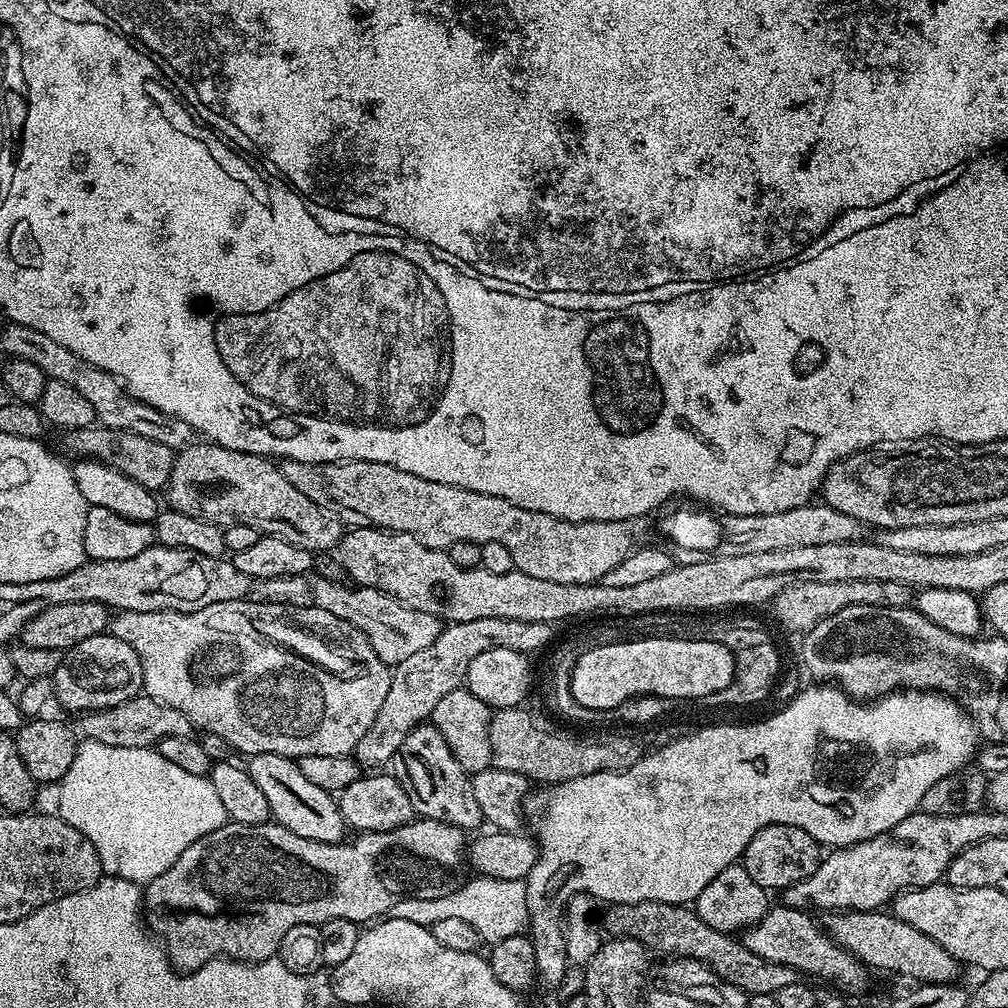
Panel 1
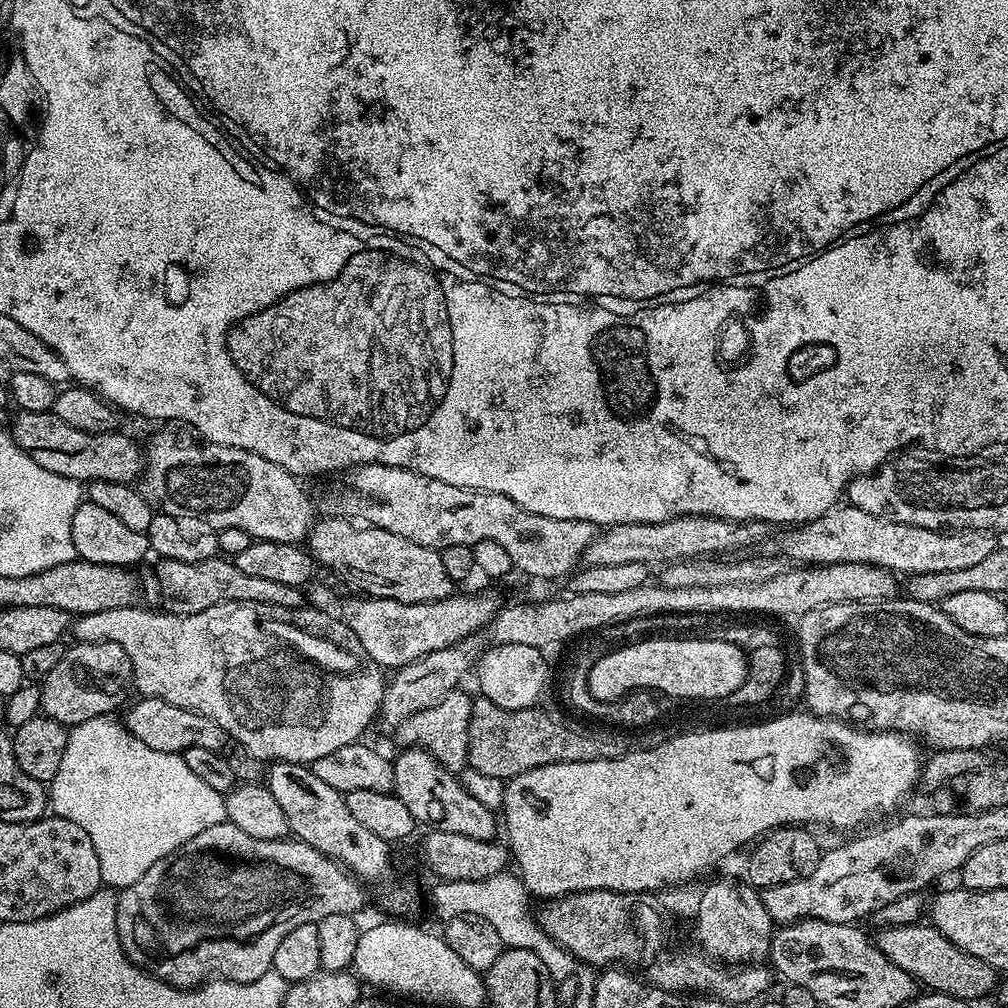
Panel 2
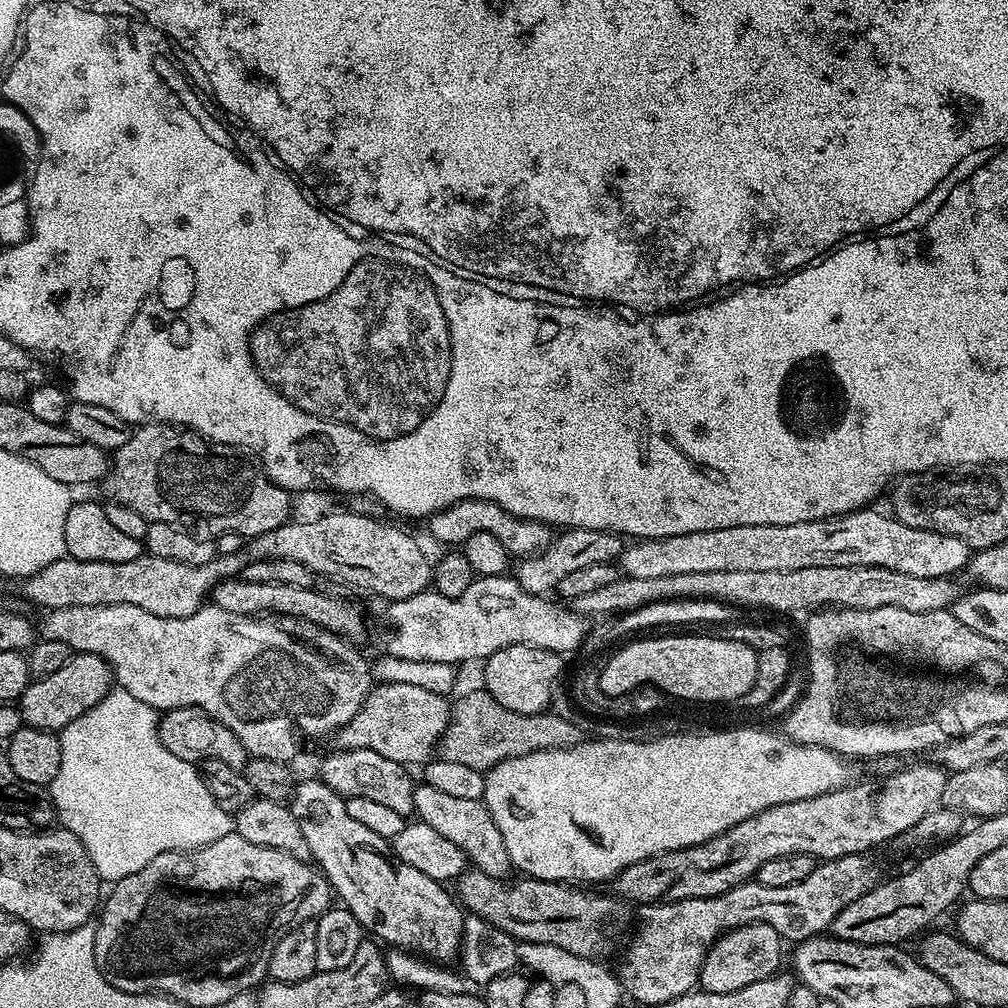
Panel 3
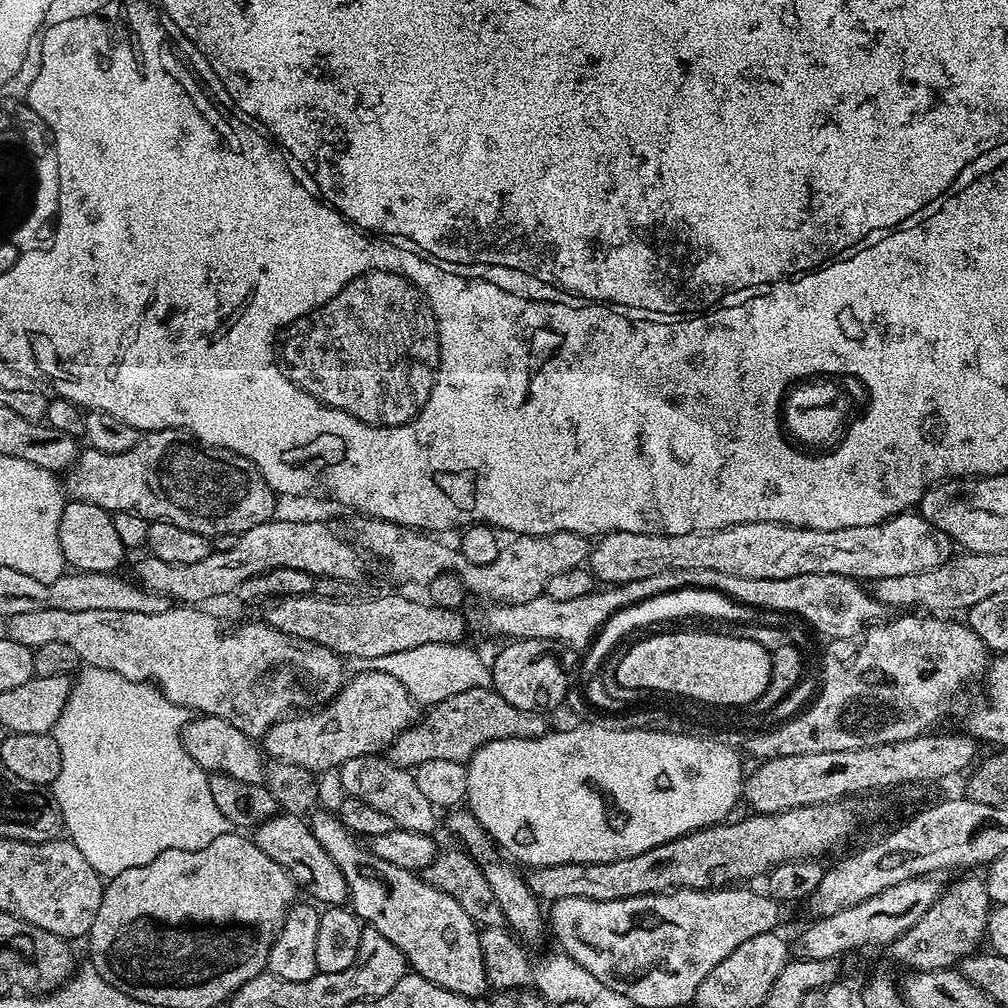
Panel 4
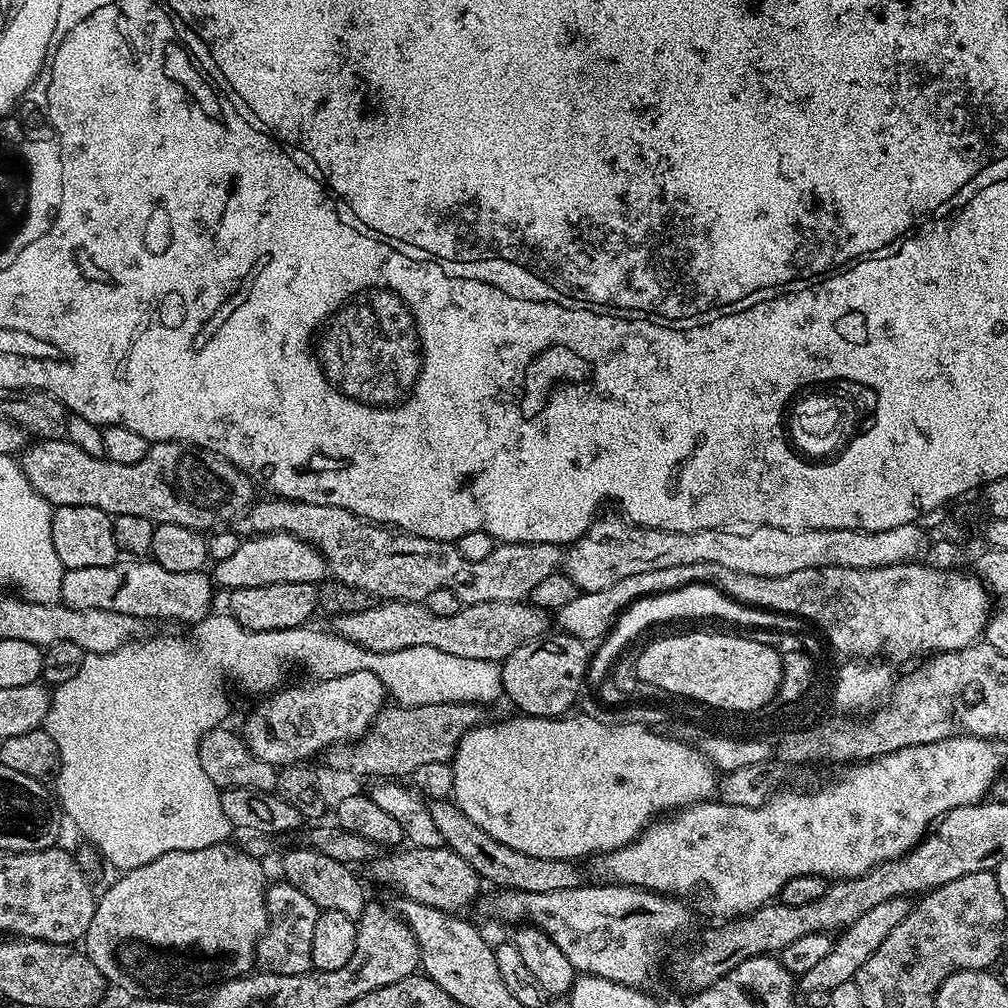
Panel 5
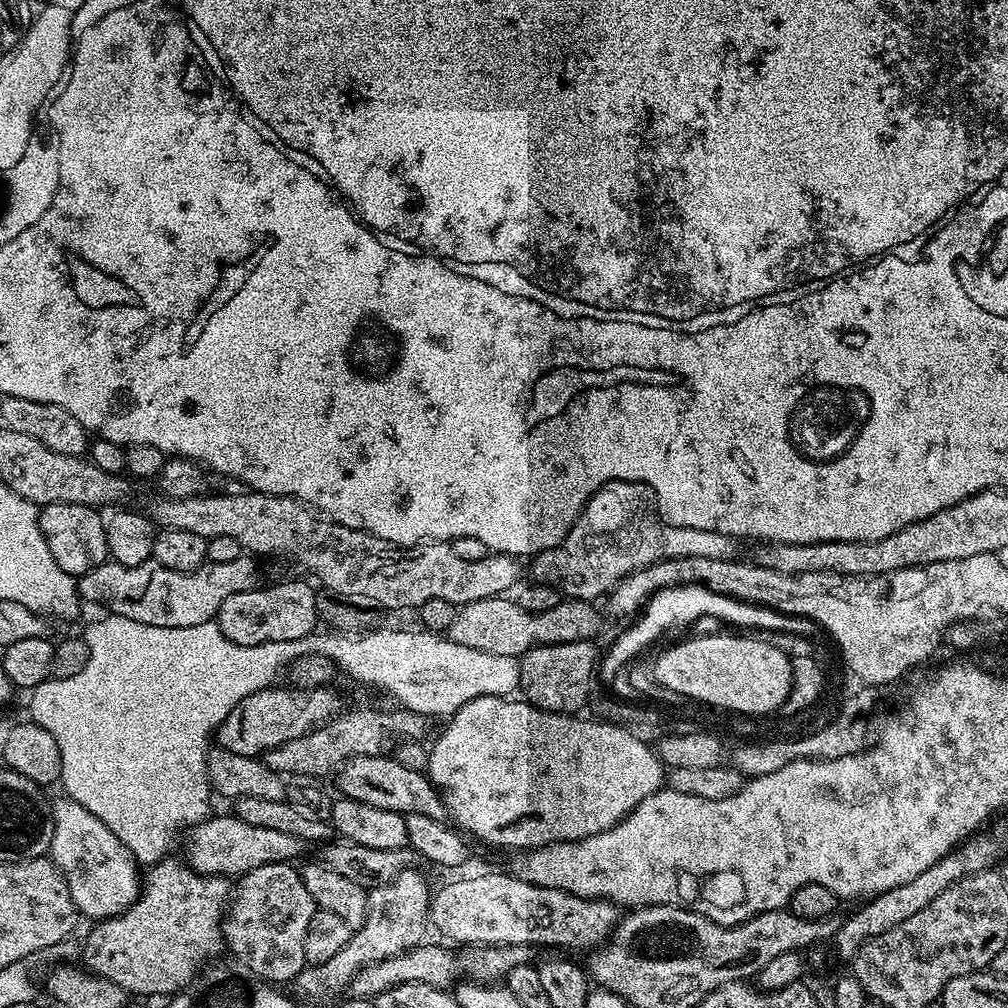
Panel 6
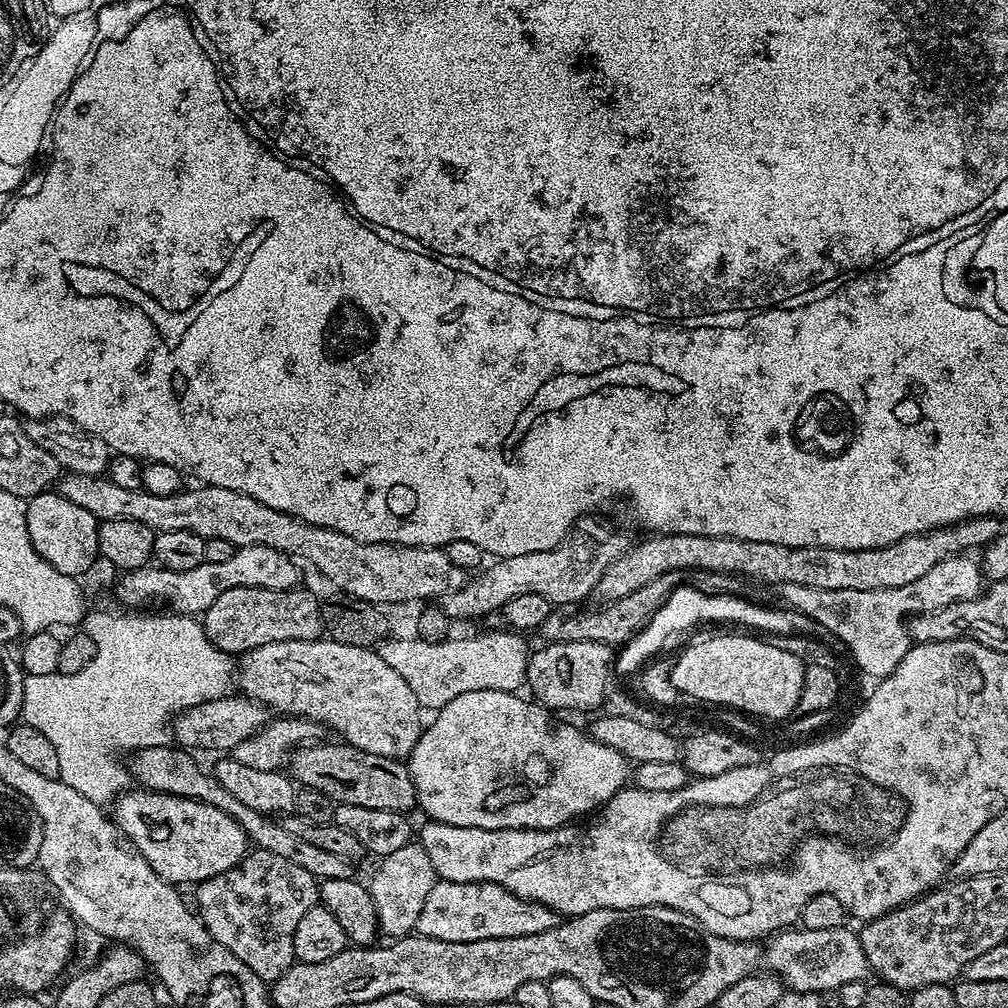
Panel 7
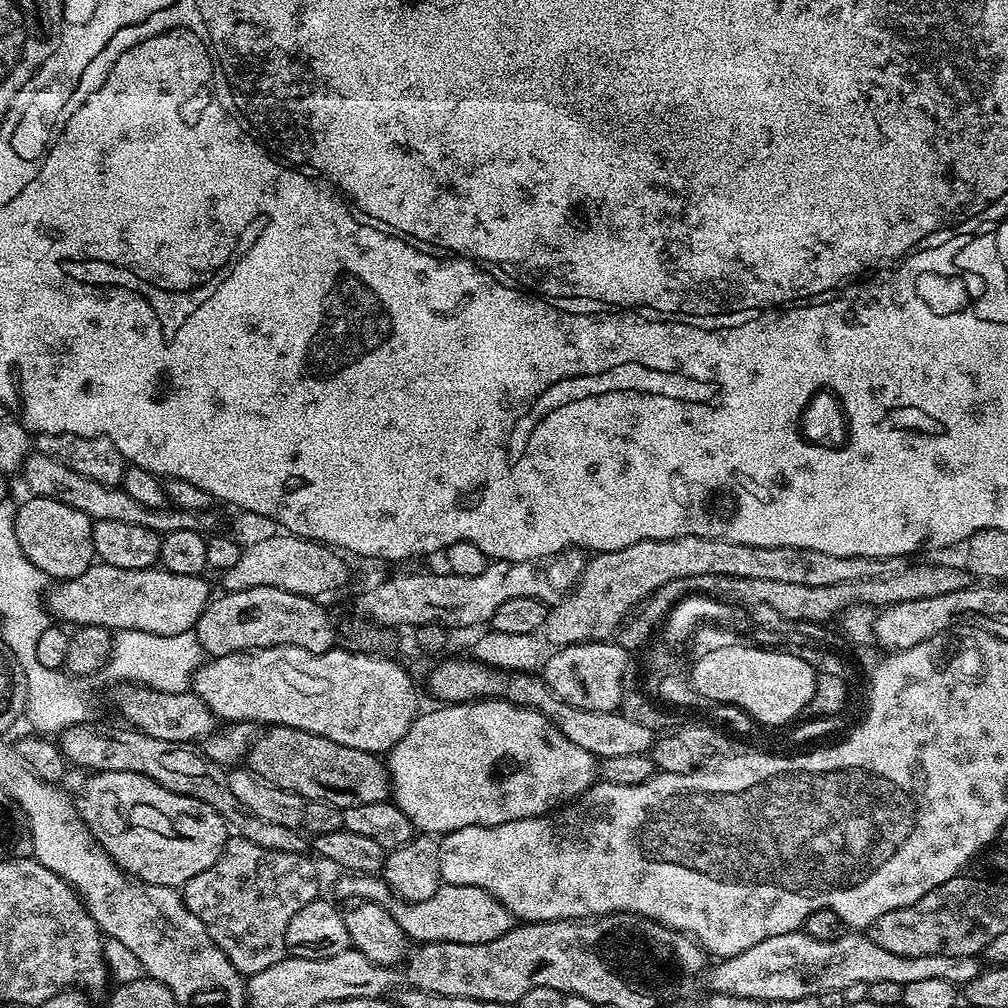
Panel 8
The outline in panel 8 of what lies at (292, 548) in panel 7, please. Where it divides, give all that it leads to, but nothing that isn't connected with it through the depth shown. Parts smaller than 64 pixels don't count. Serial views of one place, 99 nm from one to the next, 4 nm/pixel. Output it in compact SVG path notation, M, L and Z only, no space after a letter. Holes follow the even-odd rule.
M32 450L29 451L28 457L24 459L22 469L22 477L28 483L28 492L33 496L41 496L42 498L54 498L54 502L66 502L66 506L74 506L74 510L82 510L82 514L86 514L91 520L105 520L106 522L130 522L134 526L146 526L150 530L158 533L173 532L174 530L212 530L216 524L216 520L211 515L211 511L203 512L186 512L183 508L173 508L165 506L162 508L147 508L141 506L134 498L130 498L130 494L124 492L123 487L111 488L110 486L102 486L102 482L94 482L94 478L86 478L86 474L78 474L78 470L70 470L70 466L62 466L62 462L58 462L54 458L50 458L46 454Z

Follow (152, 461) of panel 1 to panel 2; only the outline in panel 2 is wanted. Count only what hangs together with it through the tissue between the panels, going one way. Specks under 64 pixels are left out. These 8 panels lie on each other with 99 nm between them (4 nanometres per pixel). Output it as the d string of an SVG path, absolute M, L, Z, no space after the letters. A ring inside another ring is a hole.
M21 412L15 413L10 424L10 435L16 445L24 452L30 453L35 464L50 474L70 478L81 482L101 480L102 482L122 482L135 485L144 475L146 452L120 430L106 434L90 434L86 430L74 430L66 426L55 412Z

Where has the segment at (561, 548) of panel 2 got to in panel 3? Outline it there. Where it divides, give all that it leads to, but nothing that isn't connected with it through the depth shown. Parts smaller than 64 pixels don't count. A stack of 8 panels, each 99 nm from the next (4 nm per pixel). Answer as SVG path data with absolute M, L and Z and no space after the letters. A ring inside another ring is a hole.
M459 500L458 503L427 517L426 524L434 539L448 544L444 546L463 546L470 534L494 534L494 538L498 538L498 542L506 546L508 555L512 558L534 556L554 539L553 529L549 525L537 520L524 520L489 500Z

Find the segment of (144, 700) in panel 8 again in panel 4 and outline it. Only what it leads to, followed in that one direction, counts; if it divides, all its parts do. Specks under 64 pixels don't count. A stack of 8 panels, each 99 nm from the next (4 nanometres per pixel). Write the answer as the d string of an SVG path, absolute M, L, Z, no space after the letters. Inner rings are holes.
M369 670L349 679L332 701L319 710L304 710L278 720L262 737L262 748L273 760L294 762L313 774L338 770L350 758L374 756L391 749L393 742L418 719L418 705L394 678Z

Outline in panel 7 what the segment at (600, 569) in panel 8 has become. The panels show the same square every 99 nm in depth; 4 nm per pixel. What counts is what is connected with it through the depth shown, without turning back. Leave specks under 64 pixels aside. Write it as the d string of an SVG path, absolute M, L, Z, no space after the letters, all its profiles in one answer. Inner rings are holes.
M972 516L968 520L960 520L956 524L947 524L944 528L935 528L922 534L914 534L902 538L898 542L890 542L890 546L878 546L870 550L830 550L822 546L782 546L778 542L750 542L735 540L729 536L695 536L694 534L652 534L649 540L641 544L633 543L628 551L622 553L613 564L602 574L595 590L601 601L611 602L626 594L634 594L646 582L654 582L667 572L683 572L699 570L702 572L722 572L733 574L738 578L749 576L752 580L761 580L764 584L779 586L793 584L794 586L810 586L814 590L886 590L910 586L910 582L918 582L922 574L934 570L938 562L951 556L971 553L971 548L983 549L985 544L999 536L1002 531L1001 521L995 516Z

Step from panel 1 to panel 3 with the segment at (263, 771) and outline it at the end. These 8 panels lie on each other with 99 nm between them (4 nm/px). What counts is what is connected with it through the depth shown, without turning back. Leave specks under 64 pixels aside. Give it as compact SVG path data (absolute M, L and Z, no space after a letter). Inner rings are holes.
M319 778L304 780L301 784L299 781L299 783L295 785L290 797L292 813L294 814L294 818L298 818L298 826L302 829L302 838L306 838L306 846L310 846L312 860L318 865L319 871L323 872L325 878L328 879L328 885L330 885L333 893L338 897L339 903L343 905L343 907L348 908L350 914L354 914L354 918L358 918L358 922L364 927L365 933L367 933L369 937L375 938L385 945L392 944L388 946L391 946L393 949L407 950L433 962L455 961L460 955L460 943L462 942L462 934L464 933L464 917L466 915L465 909L458 903L457 897L453 895L449 889L448 893L447 890L444 889L447 887L445 887L441 881L435 880L434 878L426 878L426 874L421 874L420 871L414 870L414 866L406 866L406 862L402 862L398 857L393 856L391 843L382 838L378 838L378 834L373 834L367 826L361 826L361 824L346 811L344 802L345 797L339 796L334 790L330 790L330 786L323 784Z

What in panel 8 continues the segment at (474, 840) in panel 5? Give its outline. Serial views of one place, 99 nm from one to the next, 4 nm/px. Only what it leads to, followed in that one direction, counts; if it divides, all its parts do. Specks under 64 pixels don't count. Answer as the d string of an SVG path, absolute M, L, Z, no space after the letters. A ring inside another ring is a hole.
M281 724L265 727L257 735L246 757L246 767L266 782L298 794L306 802L330 802L341 810L366 806L366 802L382 802L392 794L388 765L377 753L338 746L330 738Z

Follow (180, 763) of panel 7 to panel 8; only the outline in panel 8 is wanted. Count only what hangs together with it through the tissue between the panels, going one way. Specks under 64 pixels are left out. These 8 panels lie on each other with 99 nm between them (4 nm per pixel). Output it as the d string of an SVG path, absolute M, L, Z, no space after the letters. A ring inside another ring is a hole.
M85 722L75 724L61 733L58 738L60 749L71 765L78 764L82 768L88 768L93 772L129 772L130 774L142 774L158 786L162 786L171 792L177 792L190 798L198 798L206 802L224 819L224 823L235 835L243 840L254 842L254 846L266 846L266 850L278 850L279 852L307 853L310 844L303 840L305 837L299 831L290 826L278 826L275 822L269 822L258 818L258 814L250 814L234 798L230 790L228 772L204 756L203 751L187 744L178 742L166 742L162 738L150 738L150 734L142 734L131 726L115 728L112 724L96 724L97 722Z

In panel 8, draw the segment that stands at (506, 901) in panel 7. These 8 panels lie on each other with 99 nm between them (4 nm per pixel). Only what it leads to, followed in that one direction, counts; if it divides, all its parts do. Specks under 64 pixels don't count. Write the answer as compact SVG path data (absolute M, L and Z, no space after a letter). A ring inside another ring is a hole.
M359 874L341 875L336 884L336 892L345 896L345 901L359 902L369 900L375 904L386 905L388 913L402 926L408 935L409 941L420 944L433 944L434 942L490 942L494 938L502 938L514 926L514 917L502 902L498 902L485 888L478 886L458 886L457 884L441 883L438 891L430 894L422 902L409 904L407 900L390 897L390 889L379 875L361 876Z

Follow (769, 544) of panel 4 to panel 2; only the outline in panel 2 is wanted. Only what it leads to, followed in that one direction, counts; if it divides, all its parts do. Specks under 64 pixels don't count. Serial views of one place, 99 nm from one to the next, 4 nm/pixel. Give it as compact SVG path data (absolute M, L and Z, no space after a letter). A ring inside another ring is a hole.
M837 506L828 512L822 518L812 520L809 524L789 527L780 536L780 552L793 565L796 566L823 566L826 564L870 564L875 568L886 568L893 574L901 574L905 577L913 576L914 574L938 574L942 570L967 570L969 566L975 566L978 562L982 562L987 555L991 554L998 546L998 540L993 533L982 532L979 528L965 528L963 530L941 530L939 528L923 528L922 526L910 526L902 522L890 522L886 518L878 518L874 514L866 514L866 510L858 510L851 506Z

